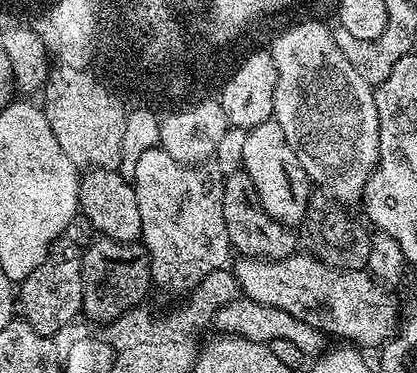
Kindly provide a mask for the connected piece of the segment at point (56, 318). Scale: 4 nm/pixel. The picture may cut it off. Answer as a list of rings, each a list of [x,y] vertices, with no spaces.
[[[52,249],[17,286],[17,306],[22,321],[28,322],[38,334],[58,335],[58,330],[80,317],[83,309],[83,259],[74,249],[66,249]]]

